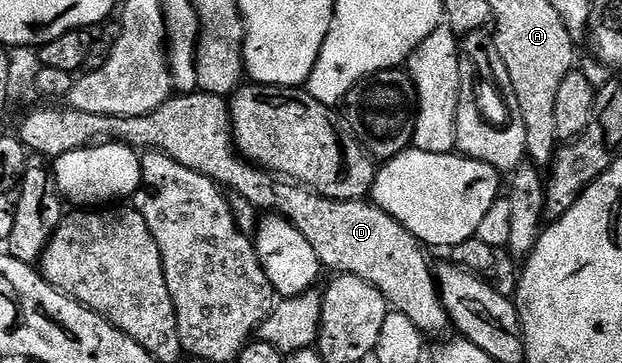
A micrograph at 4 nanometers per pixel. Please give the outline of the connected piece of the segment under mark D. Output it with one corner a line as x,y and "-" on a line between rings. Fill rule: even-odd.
199,89
190,95
173,94
171,99
166,100
158,109
146,113
142,117
126,117
125,115
99,115
98,113
82,113
78,109
67,105
40,105
37,111
32,111
20,123
18,137
24,142
32,155
43,155
49,161
55,161
62,157
62,153
74,153
74,149
83,147
95,147
101,143
124,143
128,147
134,147
141,152
161,151
164,155
180,165
186,165
186,169
194,169
194,173
202,173
210,177
221,188
229,192
241,194
250,201
250,205
264,213
275,213
288,219
314,245
314,253
318,253
321,264
329,267
329,272
342,275
362,277
362,281
370,281
386,297
389,308
398,313
406,313
414,325
425,333
431,331
449,330
448,314
440,300
440,289
436,285
433,264
428,264
424,256
425,248
419,239
416,239
404,228
390,213
386,213
381,207
377,207
371,201
363,199
351,199
350,201
338,201
337,199
324,199
308,187
301,187
299,183
293,183
281,176
273,175
271,171
257,167
256,164
245,159
236,149
236,141
232,137
232,112
230,103
223,95
211,95

